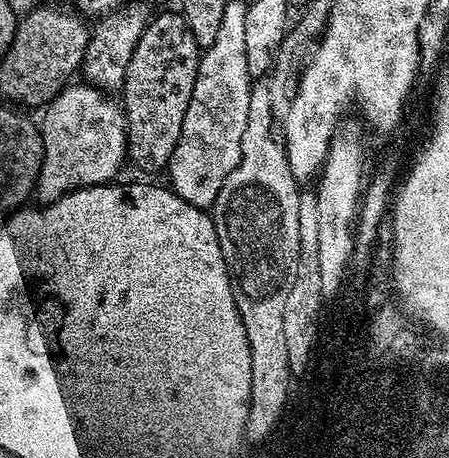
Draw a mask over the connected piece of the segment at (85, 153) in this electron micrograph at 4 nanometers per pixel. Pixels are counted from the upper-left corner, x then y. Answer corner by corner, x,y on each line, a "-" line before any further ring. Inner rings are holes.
86,82
68,83
63,91
57,93
55,99
46,105
42,113
41,131
43,134
43,165
39,171
37,196
44,205
51,204
78,188
89,188
112,179
111,176
128,159
127,119
124,109
114,104
112,97
102,88
92,88

